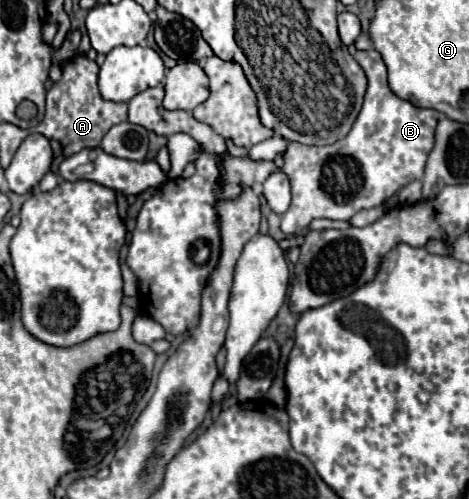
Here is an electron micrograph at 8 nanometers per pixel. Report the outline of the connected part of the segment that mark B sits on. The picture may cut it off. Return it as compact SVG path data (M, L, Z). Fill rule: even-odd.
M376 49L356 51L354 59L360 63L360 67L364 69L364 73L368 77L368 91L366 91L364 105L362 105L362 109L358 113L358 119L352 125L350 133L344 139L340 139L340 141L336 141L332 145L324 145L324 147L302 145L302 143L292 143L290 141L288 149L284 153L282 173L288 177L290 187L292 187L292 205L282 215L280 229L288 237L304 231L312 219L326 217L326 219L348 221L350 217L354 217L362 209L382 205L400 187L408 185L414 179L422 179L422 175L424 175L424 165L426 165L428 153L434 147L436 123L442 117L442 113L438 113L436 109L414 107L412 103L396 97L392 93L392 89L388 87L386 65L384 65L384 61L382 61L382 57L380 57L380 53Z

